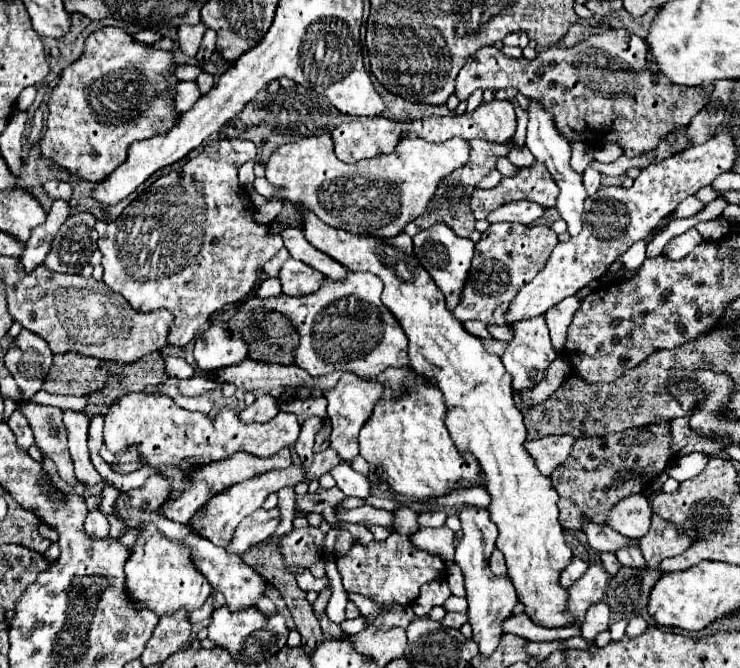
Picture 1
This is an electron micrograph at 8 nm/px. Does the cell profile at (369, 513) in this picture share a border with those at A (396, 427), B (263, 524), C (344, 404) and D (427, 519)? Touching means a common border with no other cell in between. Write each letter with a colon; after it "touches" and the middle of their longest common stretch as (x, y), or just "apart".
A: apart
B: apart
C: apart
D: apart

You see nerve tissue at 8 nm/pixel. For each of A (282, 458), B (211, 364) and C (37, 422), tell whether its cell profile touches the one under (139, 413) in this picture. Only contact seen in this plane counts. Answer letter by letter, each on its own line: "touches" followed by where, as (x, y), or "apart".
A: touches (226, 459)
B: apart
C: apart

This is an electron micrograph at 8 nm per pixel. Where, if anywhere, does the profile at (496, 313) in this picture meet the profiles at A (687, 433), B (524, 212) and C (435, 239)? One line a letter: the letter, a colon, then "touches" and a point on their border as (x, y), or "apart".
A: apart
B: touches (511, 223)
C: touches (466, 279)

